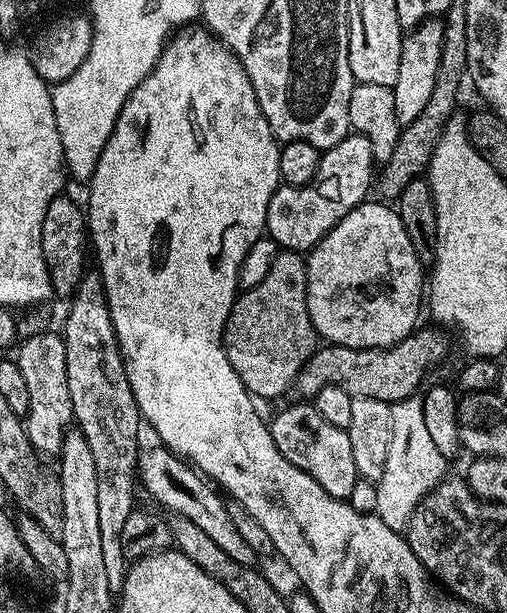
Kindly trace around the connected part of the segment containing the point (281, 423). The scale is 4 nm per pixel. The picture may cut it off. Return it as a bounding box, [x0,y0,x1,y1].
[269,403,359,500]

